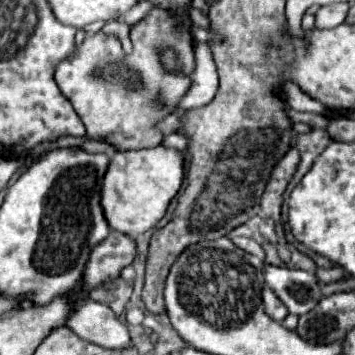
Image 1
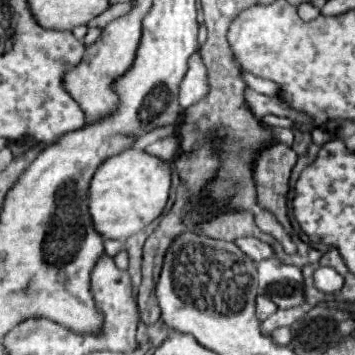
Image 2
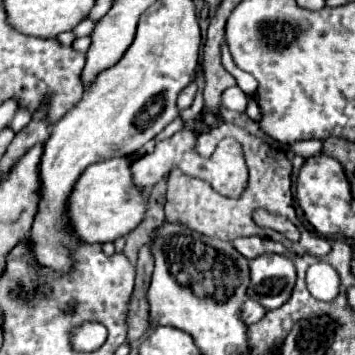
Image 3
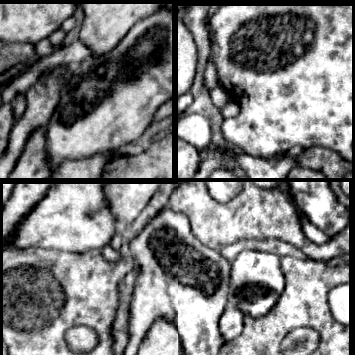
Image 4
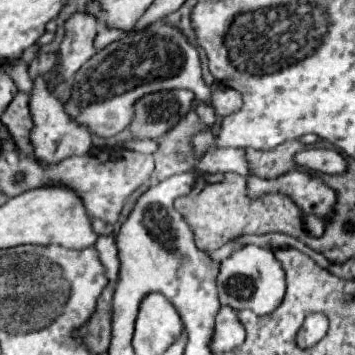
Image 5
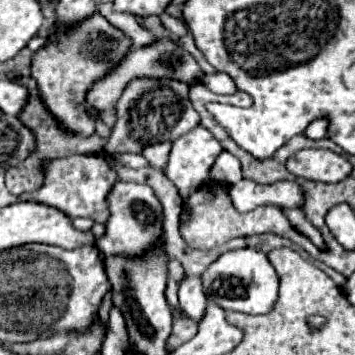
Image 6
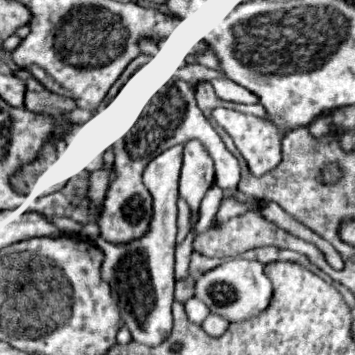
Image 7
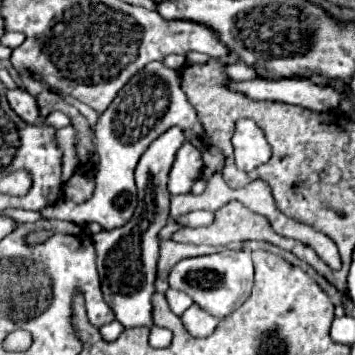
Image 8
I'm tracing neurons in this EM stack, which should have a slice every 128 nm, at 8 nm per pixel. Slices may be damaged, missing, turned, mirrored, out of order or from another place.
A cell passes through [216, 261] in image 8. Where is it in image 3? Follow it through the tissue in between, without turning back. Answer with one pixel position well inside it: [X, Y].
[272, 278]

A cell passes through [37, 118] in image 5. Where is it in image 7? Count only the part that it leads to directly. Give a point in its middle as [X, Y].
[79, 45]

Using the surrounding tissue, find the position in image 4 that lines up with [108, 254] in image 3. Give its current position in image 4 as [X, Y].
[110, 260]

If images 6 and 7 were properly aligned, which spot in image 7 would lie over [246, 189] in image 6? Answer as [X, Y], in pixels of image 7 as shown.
[252, 196]

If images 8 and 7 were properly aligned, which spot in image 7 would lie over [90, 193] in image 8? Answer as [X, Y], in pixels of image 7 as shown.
[94, 198]

